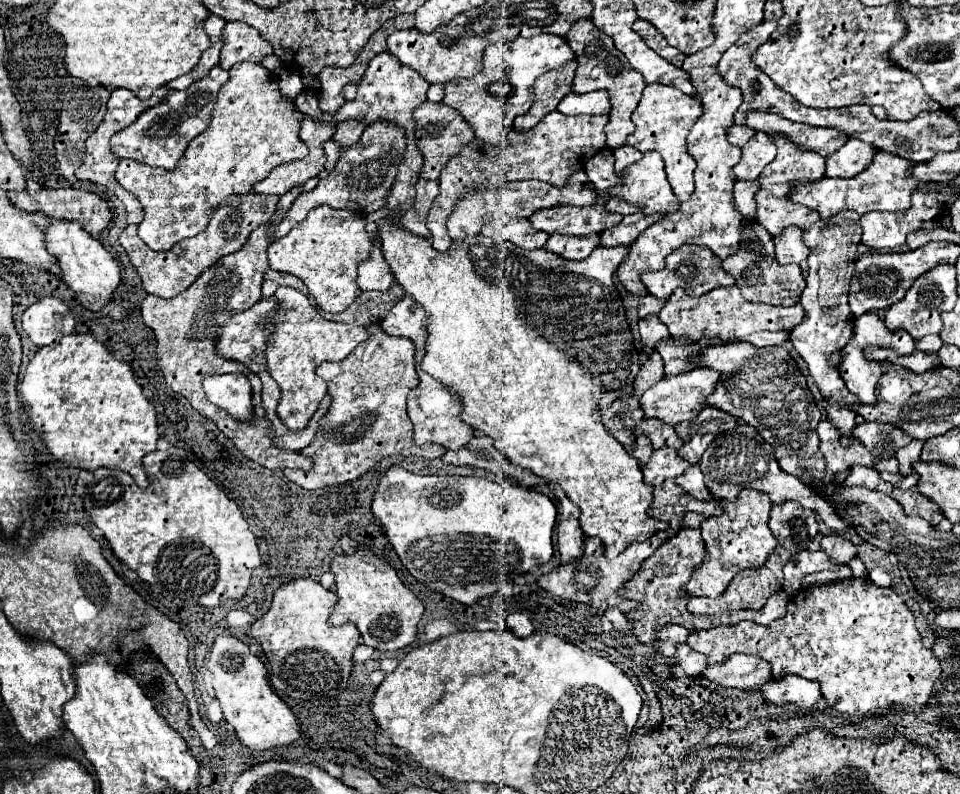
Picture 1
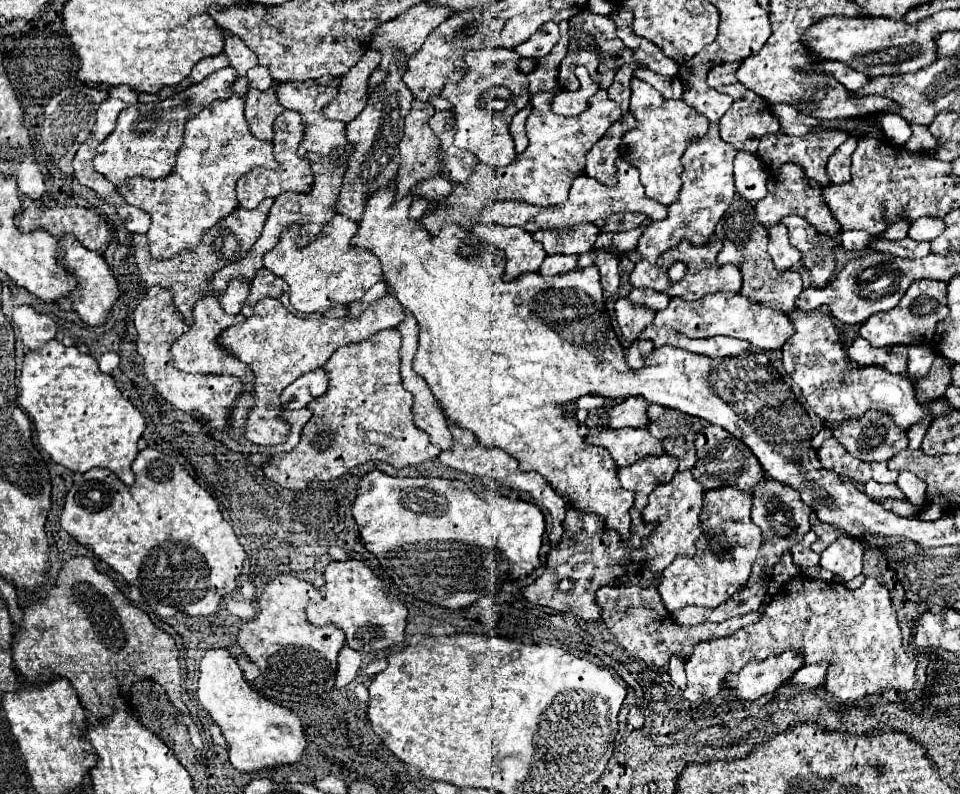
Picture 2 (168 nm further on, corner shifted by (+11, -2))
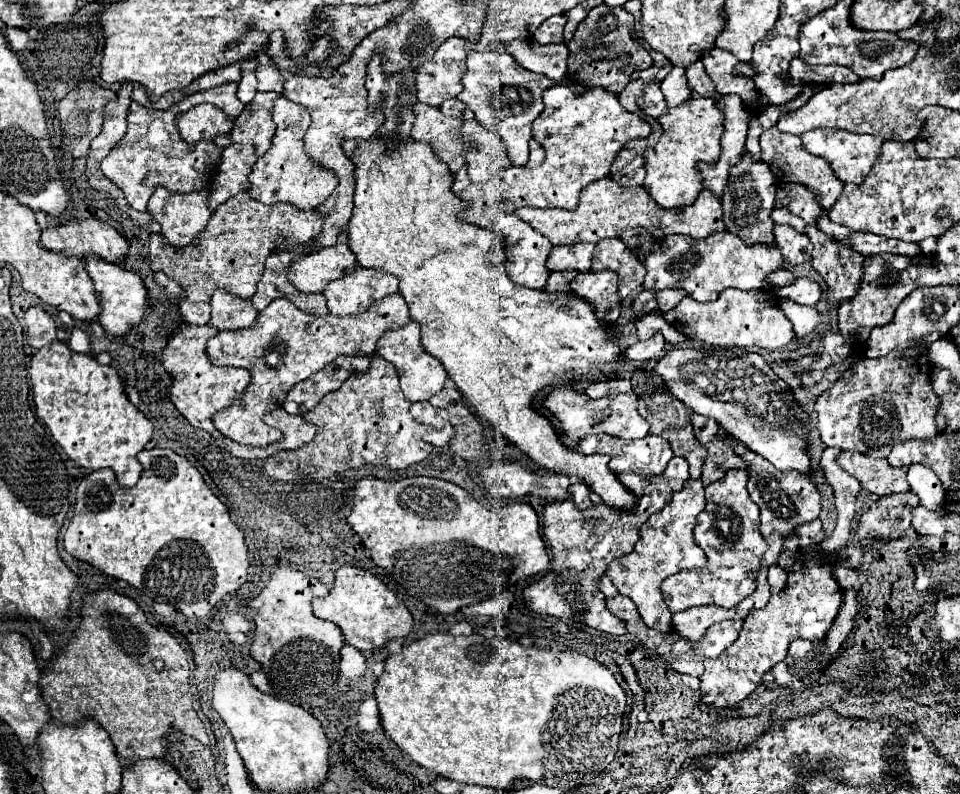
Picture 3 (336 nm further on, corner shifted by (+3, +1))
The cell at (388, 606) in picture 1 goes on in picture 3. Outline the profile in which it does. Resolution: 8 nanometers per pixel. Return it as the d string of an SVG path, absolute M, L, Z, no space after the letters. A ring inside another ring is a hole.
M344 565L336 571L336 581L330 595L312 603L312 609L316 617L342 627L346 643L360 651L372 651L390 639L406 637L414 625L404 601L392 589L388 589L388 585L378 575L352 565Z

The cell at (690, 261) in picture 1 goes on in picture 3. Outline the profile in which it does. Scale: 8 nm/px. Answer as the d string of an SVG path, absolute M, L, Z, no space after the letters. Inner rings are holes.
M716 231L706 239L692 239L688 235L668 235L656 243L648 257L642 259L646 267L644 289L684 289L694 301L714 301L722 289L736 287L742 291L770 287L766 275L782 267L782 255L776 247L746 245L738 235Z

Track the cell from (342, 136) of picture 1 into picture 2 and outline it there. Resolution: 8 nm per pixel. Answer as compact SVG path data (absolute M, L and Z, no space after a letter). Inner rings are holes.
M368 50L356 66L342 76L340 92L330 102L324 110L324 114L332 120L342 120L342 122L352 122L366 106L368 102L368 78L372 70L376 70L380 64L380 52Z

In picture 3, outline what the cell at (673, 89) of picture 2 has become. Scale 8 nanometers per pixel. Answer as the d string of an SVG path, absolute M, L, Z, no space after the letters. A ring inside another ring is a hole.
M672 67L672 71L666 75L666 79L662 81L660 85L662 93L664 93L664 99L668 105L676 107L684 101L688 101L692 97L692 91L686 83L686 75L684 75L684 69L682 67Z

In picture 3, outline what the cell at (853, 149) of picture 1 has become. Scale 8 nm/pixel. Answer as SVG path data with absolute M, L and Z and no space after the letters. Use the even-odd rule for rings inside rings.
M818 129L818 131L809 131L801 135L801 141L804 143L804 147L814 153L814 155L820 155L824 157L836 177L842 181L842 183L862 183L864 177L868 175L868 171L872 169L878 153L880 153L880 143L884 139L880 139L880 135L856 135L856 133L848 133L848 131L832 131L832 129Z

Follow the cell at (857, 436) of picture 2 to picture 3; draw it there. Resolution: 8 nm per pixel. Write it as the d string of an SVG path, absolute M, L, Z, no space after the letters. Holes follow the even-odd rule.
M904 349L904 351L896 351L892 355L886 355L886 357L878 357L878 359L868 359L868 357L860 357L856 359L848 369L846 373L834 383L832 389L824 391L818 399L816 399L816 411L818 411L818 429L820 429L820 437L822 441L828 445L828 447L840 447L844 451L858 451L858 453L866 453L866 455L876 455L876 457L888 457L892 447L900 441L908 441L908 439L918 439L918 441L926 441L926 439L932 439L936 437L936 421L934 421L934 415L936 415L936 409L940 405L940 399L936 397L936 393L932 391L932 385L930 385L930 379L928 379L928 359L924 359L924 351L926 349Z

